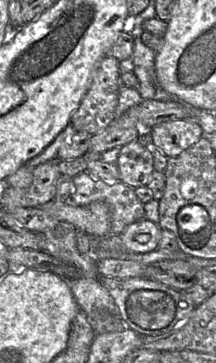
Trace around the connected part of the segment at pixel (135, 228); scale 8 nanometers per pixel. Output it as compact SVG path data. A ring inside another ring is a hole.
M143 218L128 225L120 237L130 252L148 253L158 248L161 230L159 224Z

